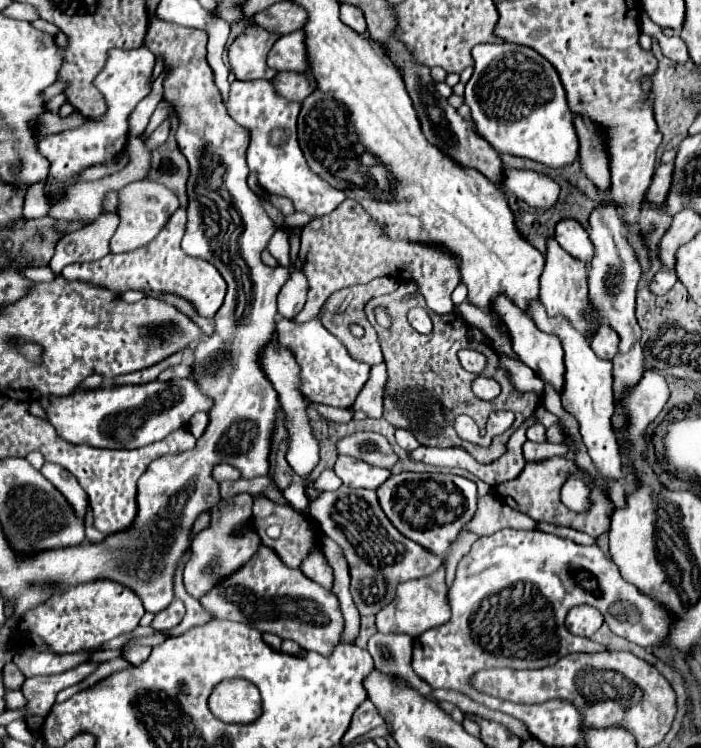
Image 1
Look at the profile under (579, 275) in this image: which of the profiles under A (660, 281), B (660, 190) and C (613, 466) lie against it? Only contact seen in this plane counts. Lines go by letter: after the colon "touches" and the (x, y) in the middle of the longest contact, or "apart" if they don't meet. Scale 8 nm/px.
A: apart
B: apart
C: touches (562, 316)

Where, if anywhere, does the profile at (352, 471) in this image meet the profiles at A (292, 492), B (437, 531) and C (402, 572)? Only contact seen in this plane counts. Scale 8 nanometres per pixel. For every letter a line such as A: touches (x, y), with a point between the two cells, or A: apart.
A: apart
B: touches (383, 482)
C: touches (359, 488)

